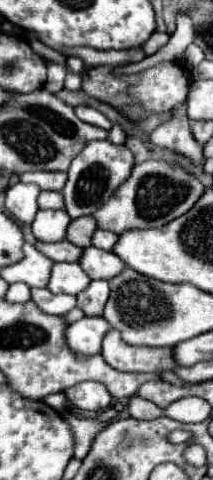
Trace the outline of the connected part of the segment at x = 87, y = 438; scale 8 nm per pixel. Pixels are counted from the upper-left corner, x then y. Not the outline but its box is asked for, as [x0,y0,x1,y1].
[62,412,106,460]

